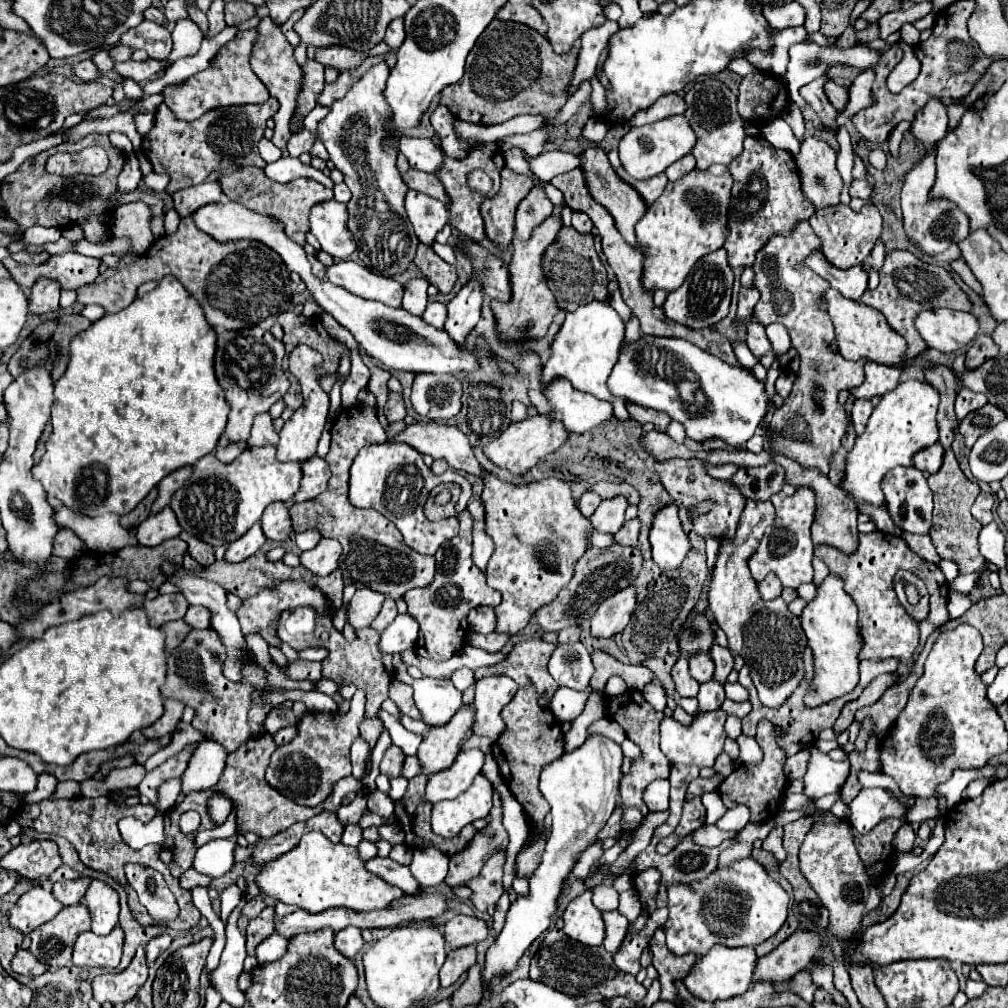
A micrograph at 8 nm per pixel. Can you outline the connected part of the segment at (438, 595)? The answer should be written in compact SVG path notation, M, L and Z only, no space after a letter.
M460 512L458 516L460 532L444 542L436 558L436 578L424 586L424 588L412 588L408 594L404 594L404 600L408 604L408 614L416 618L420 624L418 640L416 640L416 654L432 660L450 660L454 652L458 652L464 646L464 636L468 632L466 616L476 606L496 606L502 598L500 592L490 588L486 584L486 574L472 562L472 518L466 512Z

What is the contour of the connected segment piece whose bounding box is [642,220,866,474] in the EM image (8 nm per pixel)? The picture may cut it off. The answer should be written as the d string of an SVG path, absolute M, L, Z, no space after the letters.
M800 220L798 226L792 228L788 236L776 236L766 242L756 254L754 260L754 286L760 290L760 300L754 306L754 316L758 318L772 318L772 320L758 320L764 326L780 322L788 328L792 346L798 350L800 356L800 374L794 382L790 396L784 400L780 408L774 410L770 418L772 442L770 450L762 450L760 454L748 452L728 452L728 450L702 450L692 452L684 444L674 442L666 432L648 432L642 438L644 448L658 460L668 458L698 458L708 464L736 464L736 466L764 466L772 460L774 452L784 454L800 462L804 468L818 468L822 474L828 474L828 464L832 452L840 446L840 440L848 428L848 416L842 404L838 404L838 392L844 388L854 388L864 382L864 364L866 360L848 362L840 354L830 350L834 342L834 328L832 320L828 318L826 306L822 306L822 298L830 288L824 278L814 274L804 260L814 250L820 250L822 242L816 238L808 220Z

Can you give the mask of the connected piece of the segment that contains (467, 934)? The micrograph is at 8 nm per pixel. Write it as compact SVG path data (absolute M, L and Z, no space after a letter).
M454 916L444 924L444 940L448 942L450 950L478 944L486 938L488 926L480 918L470 918L470 916Z

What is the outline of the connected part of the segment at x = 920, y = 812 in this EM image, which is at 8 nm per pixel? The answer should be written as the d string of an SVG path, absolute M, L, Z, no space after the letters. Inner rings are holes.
M916 798L916 804L912 808L906 808L908 822L922 822L928 818L938 816L938 800L932 798Z

